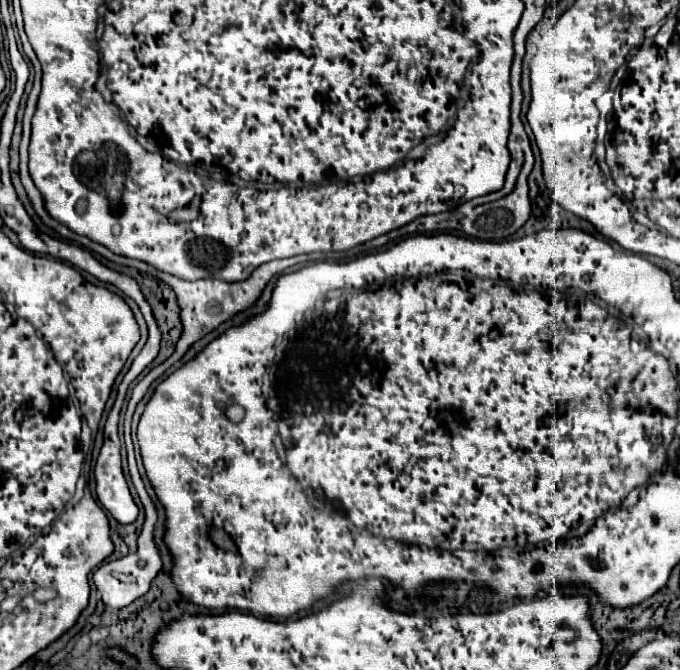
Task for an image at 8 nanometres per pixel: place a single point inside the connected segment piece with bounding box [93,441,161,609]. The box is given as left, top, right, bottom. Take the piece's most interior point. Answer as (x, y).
(120, 582)

